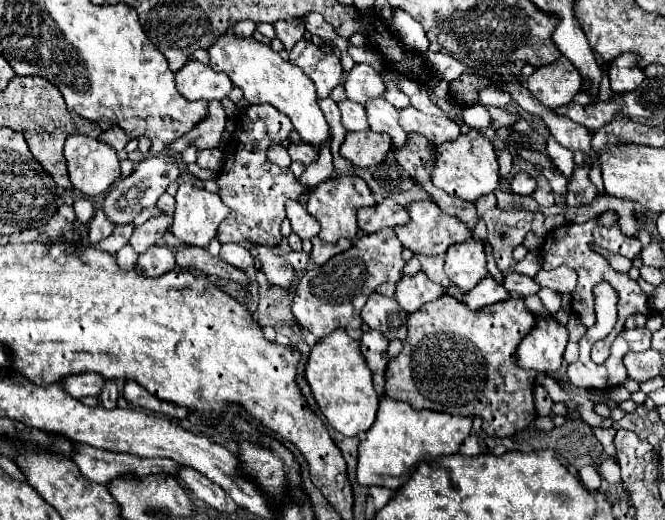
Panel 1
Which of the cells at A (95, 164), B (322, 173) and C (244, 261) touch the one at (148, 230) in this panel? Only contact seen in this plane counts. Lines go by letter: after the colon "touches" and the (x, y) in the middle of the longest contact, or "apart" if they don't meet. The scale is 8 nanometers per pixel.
A: apart
B: apart
C: apart

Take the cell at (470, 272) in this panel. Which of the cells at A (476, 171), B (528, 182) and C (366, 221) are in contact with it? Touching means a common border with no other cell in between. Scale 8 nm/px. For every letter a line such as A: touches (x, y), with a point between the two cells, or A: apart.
A: apart
B: apart
C: apart

